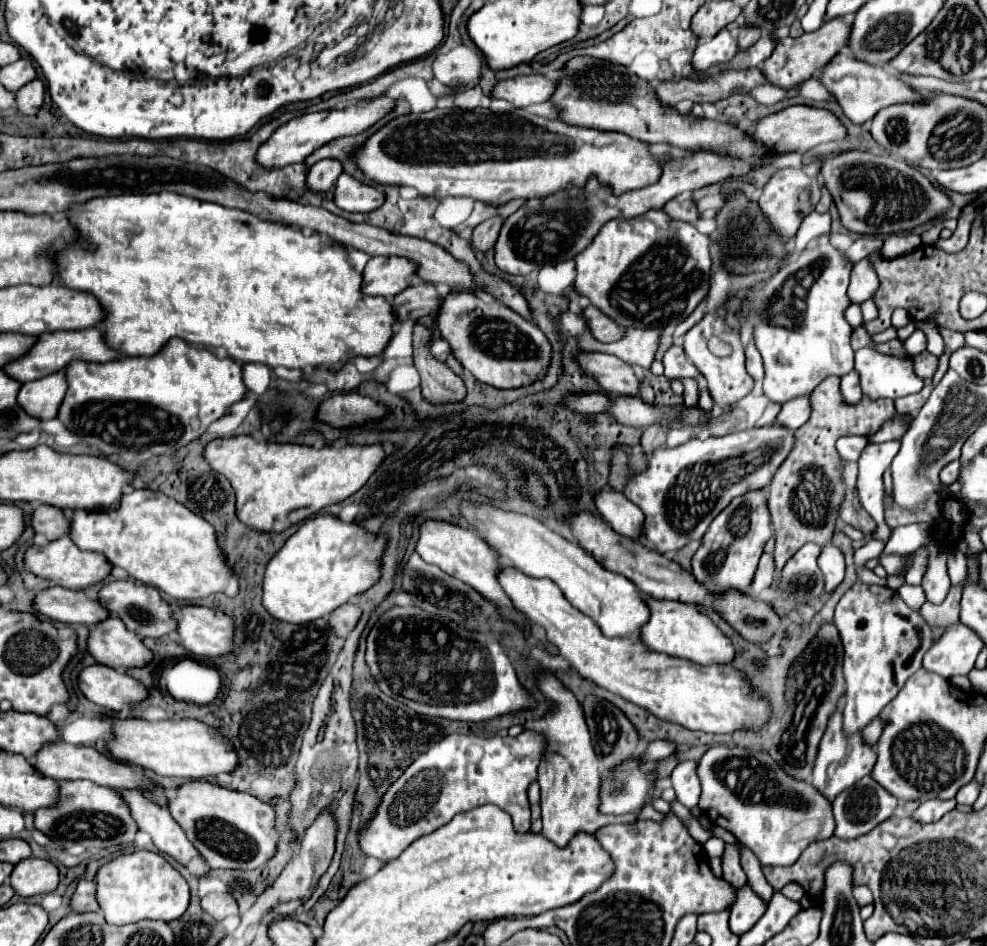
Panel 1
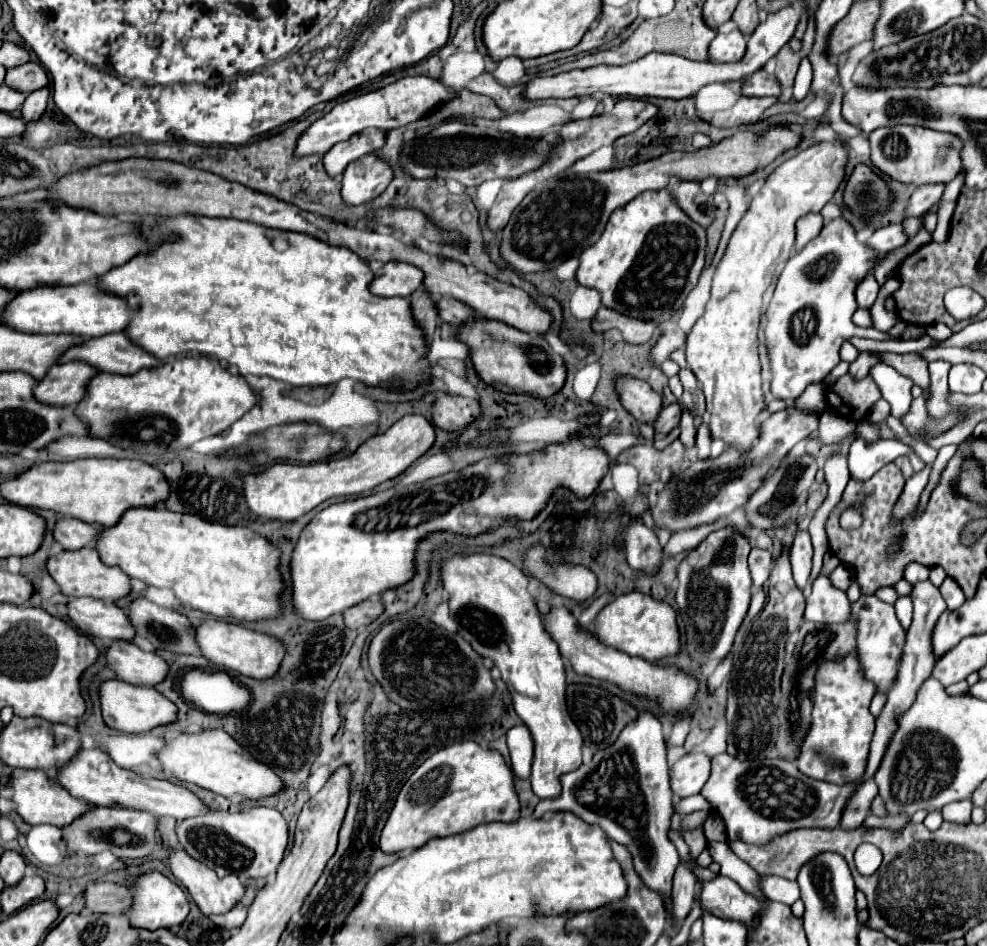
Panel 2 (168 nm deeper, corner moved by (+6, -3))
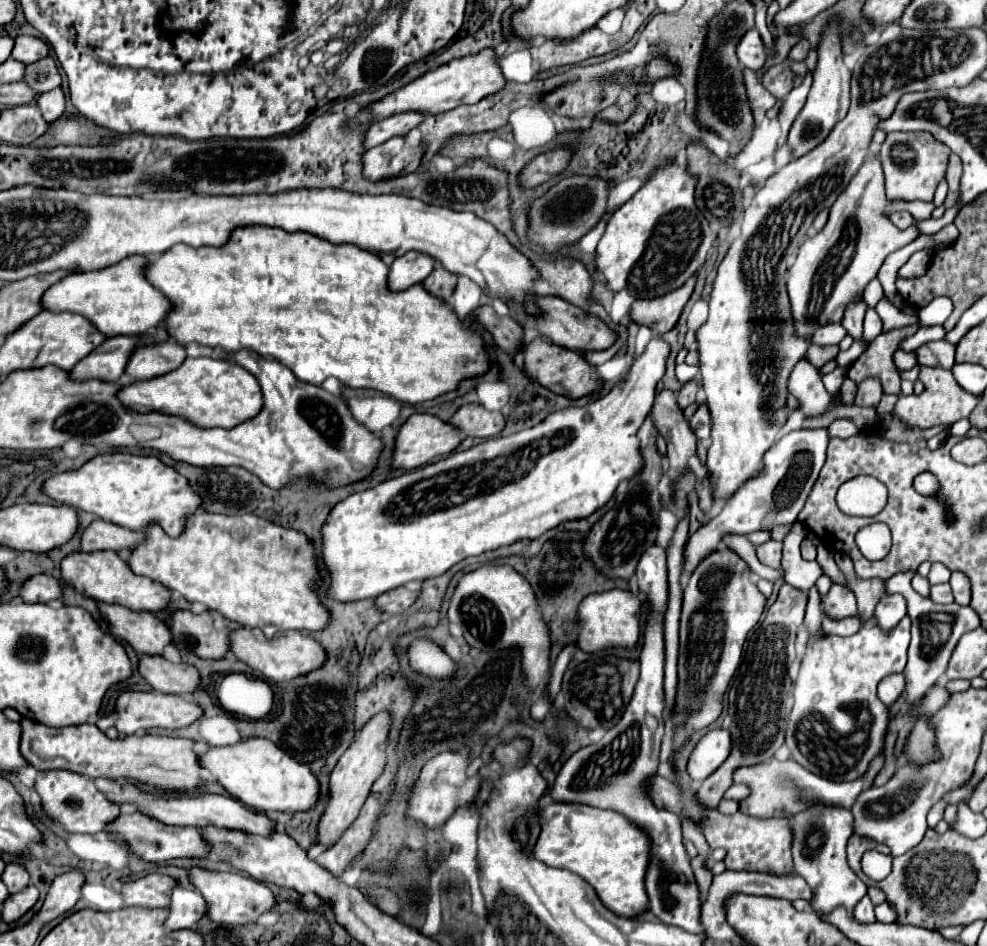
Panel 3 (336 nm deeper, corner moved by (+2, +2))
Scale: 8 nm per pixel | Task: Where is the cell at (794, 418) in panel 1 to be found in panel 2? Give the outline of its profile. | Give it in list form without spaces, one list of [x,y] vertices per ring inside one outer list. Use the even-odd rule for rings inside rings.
[[[816,383],[816,385],[810,385],[796,401],[794,405],[802,411],[812,411],[812,413],[820,413],[828,407],[828,401],[826,401],[826,385],[824,383]]]

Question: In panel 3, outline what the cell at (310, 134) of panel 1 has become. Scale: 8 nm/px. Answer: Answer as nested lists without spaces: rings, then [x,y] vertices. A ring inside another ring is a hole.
[[[484,48],[478,54],[466,56],[466,58],[456,58],[436,70],[426,72],[424,76],[416,78],[414,82],[410,82],[408,86],[388,94],[386,98],[374,102],[372,106],[368,106],[366,110],[358,112],[358,116],[354,118],[356,122],[370,122],[370,120],[382,120],[388,118],[392,114],[398,112],[424,112],[424,114],[440,114],[440,112],[448,112],[460,104],[476,104],[480,102],[484,96],[496,94],[500,88],[504,88],[506,78],[498,66],[498,58],[494,48]]]

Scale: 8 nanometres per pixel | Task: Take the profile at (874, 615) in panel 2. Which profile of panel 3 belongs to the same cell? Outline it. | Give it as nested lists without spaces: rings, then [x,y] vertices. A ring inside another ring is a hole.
[[[886,594],[878,602],[874,616],[878,618],[878,628],[882,628],[884,632],[890,632],[906,616],[906,600],[904,600],[904,596]]]

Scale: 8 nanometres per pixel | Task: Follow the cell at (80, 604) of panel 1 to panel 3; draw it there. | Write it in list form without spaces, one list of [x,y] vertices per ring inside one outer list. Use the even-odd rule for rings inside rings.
[[[102,604],[100,612],[108,622],[112,636],[126,640],[138,654],[162,654],[162,650],[172,644],[172,634],[168,626],[150,612],[134,612],[118,604]]]

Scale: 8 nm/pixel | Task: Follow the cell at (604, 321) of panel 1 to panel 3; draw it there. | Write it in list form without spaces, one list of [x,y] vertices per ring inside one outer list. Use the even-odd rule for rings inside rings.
[[[692,276],[692,280],[684,284],[684,288],[676,288],[676,292],[668,292],[668,296],[658,296],[656,300],[636,300],[630,310],[632,320],[638,324],[644,322],[648,328],[660,334],[670,332],[676,326],[684,304],[692,296],[694,284],[696,284],[696,276]]]

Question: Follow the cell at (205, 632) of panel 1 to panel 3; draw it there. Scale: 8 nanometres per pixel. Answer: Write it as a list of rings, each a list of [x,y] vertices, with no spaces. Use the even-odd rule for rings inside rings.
[[[258,628],[232,630],[232,654],[238,660],[246,662],[250,668],[260,670],[270,682],[284,682],[284,680],[292,680],[296,676],[304,676],[304,674],[320,668],[320,664],[324,664],[324,660],[326,660],[324,648],[314,638],[310,638],[308,634],[302,634],[298,630],[288,630],[282,634],[276,634],[270,640]]]

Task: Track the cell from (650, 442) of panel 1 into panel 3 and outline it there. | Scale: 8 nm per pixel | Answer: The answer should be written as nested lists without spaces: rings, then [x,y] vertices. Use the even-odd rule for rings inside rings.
[[[690,380],[690,382],[682,384],[682,390],[678,392],[678,404],[680,404],[682,410],[688,408],[688,406],[696,400],[696,392],[698,392],[698,390],[700,390],[700,388],[698,388],[698,382],[696,382],[696,380]]]

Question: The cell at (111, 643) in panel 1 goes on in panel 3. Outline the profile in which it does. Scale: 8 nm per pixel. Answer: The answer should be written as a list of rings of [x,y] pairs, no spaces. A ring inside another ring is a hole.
[[[140,656],[140,674],[164,694],[192,694],[200,686],[200,672],[190,664],[172,664],[162,656]]]

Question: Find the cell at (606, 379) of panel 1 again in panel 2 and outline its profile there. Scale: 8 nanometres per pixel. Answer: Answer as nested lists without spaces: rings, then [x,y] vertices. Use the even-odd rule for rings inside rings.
[[[632,375],[616,377],[614,387],[620,395],[620,403],[628,413],[632,413],[638,421],[654,423],[658,411],[662,409],[662,397],[652,391],[646,381],[640,381]]]

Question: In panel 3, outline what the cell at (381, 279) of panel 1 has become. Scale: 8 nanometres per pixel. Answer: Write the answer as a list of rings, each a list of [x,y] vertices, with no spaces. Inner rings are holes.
[[[406,252],[390,266],[388,286],[390,290],[406,290],[418,282],[422,282],[434,270],[434,258],[422,252]]]

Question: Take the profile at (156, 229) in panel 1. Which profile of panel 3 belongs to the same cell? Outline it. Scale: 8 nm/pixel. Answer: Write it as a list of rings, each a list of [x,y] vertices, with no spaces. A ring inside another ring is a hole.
[[[248,226],[248,228],[238,228],[236,232],[232,232],[230,242],[220,248],[212,248],[212,246],[192,248],[192,246],[184,246],[184,244],[172,246],[168,252],[154,258],[146,266],[146,276],[148,276],[148,280],[152,280],[152,286],[162,290],[172,302],[172,312],[164,320],[164,326],[176,342],[180,342],[180,344],[198,342],[198,344],[204,344],[210,348],[222,348],[226,352],[250,348],[250,350],[256,350],[260,356],[270,356],[270,358],[282,362],[286,368],[290,368],[294,372],[294,376],[298,380],[308,382],[308,384],[320,386],[326,378],[334,376],[344,386],[350,386],[350,388],[372,388],[372,390],[384,392],[400,402],[420,404],[426,400],[434,400],[442,394],[454,392],[462,380],[484,376],[490,370],[490,358],[486,354],[484,340],[480,338],[478,332],[464,328],[464,320],[454,312],[454,308],[446,300],[432,296],[422,284],[416,284],[416,286],[402,290],[402,292],[388,290],[388,266],[380,260],[378,254],[362,250],[356,244],[330,244],[328,240],[322,240],[322,238],[312,236],[308,232],[292,232],[290,234],[280,228]]]

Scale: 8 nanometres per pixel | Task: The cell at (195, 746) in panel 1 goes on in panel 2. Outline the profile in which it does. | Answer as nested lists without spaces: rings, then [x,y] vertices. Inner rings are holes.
[[[204,729],[200,733],[184,733],[166,739],[164,747],[156,753],[156,759],[162,763],[162,769],[172,773],[178,781],[194,783],[224,797],[240,793],[246,799],[260,799],[282,789],[282,781],[274,771],[264,763],[258,763],[222,729]]]

